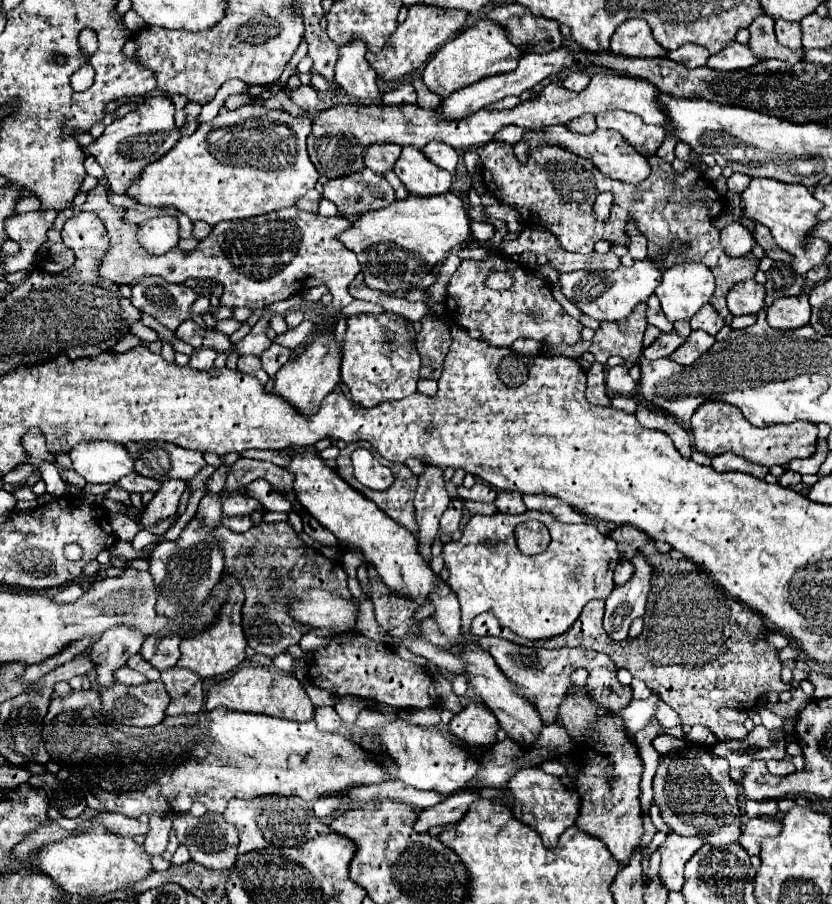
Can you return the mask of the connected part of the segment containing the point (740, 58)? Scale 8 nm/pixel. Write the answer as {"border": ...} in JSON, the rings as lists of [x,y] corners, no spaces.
{"border":[[[736,41],[728,43],[720,53],[712,55],[706,63],[706,67],[714,69],[714,71],[740,71],[740,69],[748,69],[752,65],[756,65],[758,59],[748,45],[740,45]]]}

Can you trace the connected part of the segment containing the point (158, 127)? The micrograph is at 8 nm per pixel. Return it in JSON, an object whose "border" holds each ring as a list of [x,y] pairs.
{"border":[[[144,97],[144,101],[138,103],[136,111],[108,125],[104,133],[98,139],[94,139],[94,143],[86,149],[102,165],[110,189],[114,193],[126,193],[128,185],[136,181],[140,171],[148,163],[158,161],[162,155],[166,155],[176,145],[180,135],[180,129],[174,125],[172,101],[166,97]]]}

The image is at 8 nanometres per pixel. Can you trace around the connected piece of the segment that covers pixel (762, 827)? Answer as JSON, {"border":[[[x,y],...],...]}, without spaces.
{"border":[[[754,817],[744,825],[744,831],[738,843],[748,851],[748,855],[758,855],[762,839],[776,837],[778,833],[780,833],[780,823],[776,819],[766,821],[762,817]]]}

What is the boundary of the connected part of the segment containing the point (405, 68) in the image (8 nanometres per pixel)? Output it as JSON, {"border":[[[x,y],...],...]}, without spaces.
{"border":[[[412,5],[408,9],[408,19],[402,25],[398,25],[398,29],[386,41],[384,49],[376,55],[368,53],[366,59],[382,81],[396,81],[396,79],[416,71],[422,63],[426,63],[436,49],[440,49],[446,41],[450,41],[456,35],[456,31],[464,25],[466,17],[468,17],[468,13],[462,9],[440,9],[440,7],[428,7],[428,5]]]}

